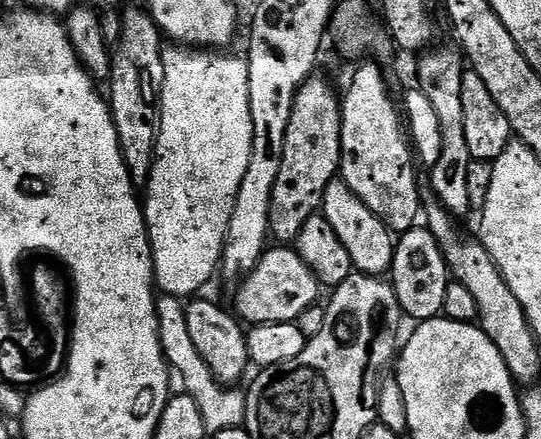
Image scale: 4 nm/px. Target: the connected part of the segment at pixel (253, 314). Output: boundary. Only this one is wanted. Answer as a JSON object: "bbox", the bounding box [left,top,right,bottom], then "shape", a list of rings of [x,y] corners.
{"bbox":[237,245,320,324],"shape":[[[286,245],[275,248],[275,251],[274,248],[267,250],[257,269],[241,282],[243,285],[238,291],[237,314],[247,324],[292,323],[297,321],[306,309],[319,302],[320,279],[315,271],[301,259],[297,250]]]}

